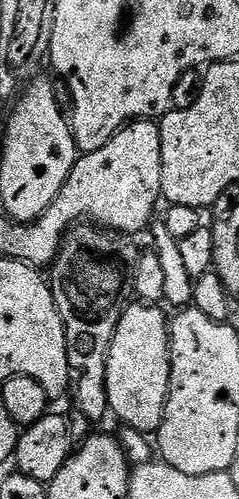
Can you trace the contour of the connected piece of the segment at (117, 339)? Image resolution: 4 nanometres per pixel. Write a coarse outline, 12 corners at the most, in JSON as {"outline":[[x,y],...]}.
{"outline":[[126,306],[107,353],[110,412],[161,430],[171,323]]}

